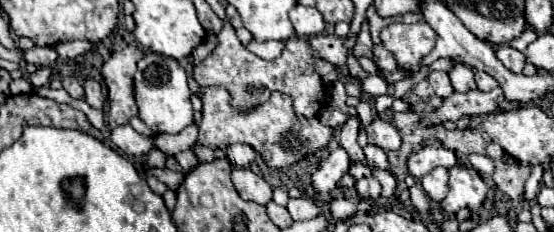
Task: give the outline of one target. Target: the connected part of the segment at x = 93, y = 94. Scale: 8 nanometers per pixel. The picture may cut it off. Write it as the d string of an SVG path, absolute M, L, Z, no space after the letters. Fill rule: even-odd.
M85 78L83 88L85 88L85 100L87 100L93 108L101 110L101 108L103 108L103 102L105 102L105 96L103 96L103 90L101 90L101 84L99 84L97 80L93 80L93 78Z

